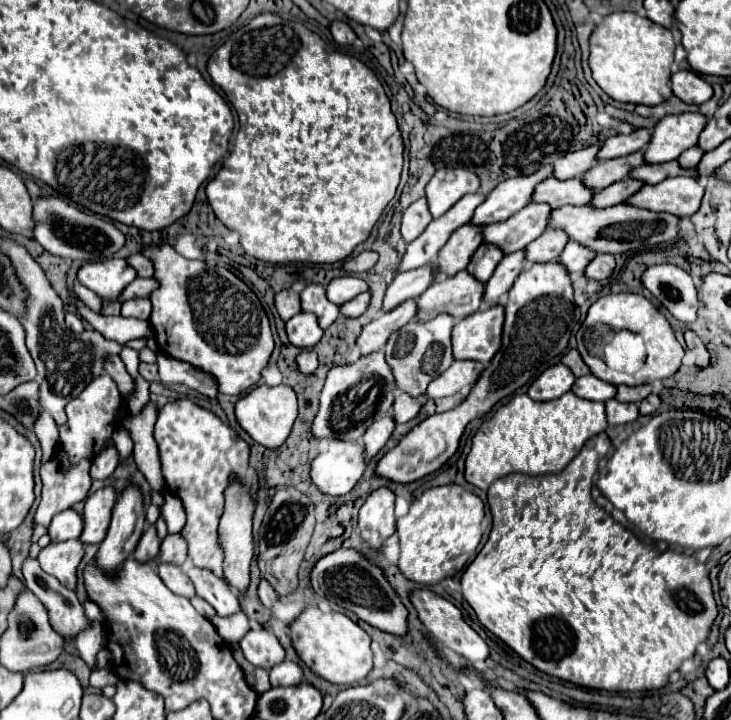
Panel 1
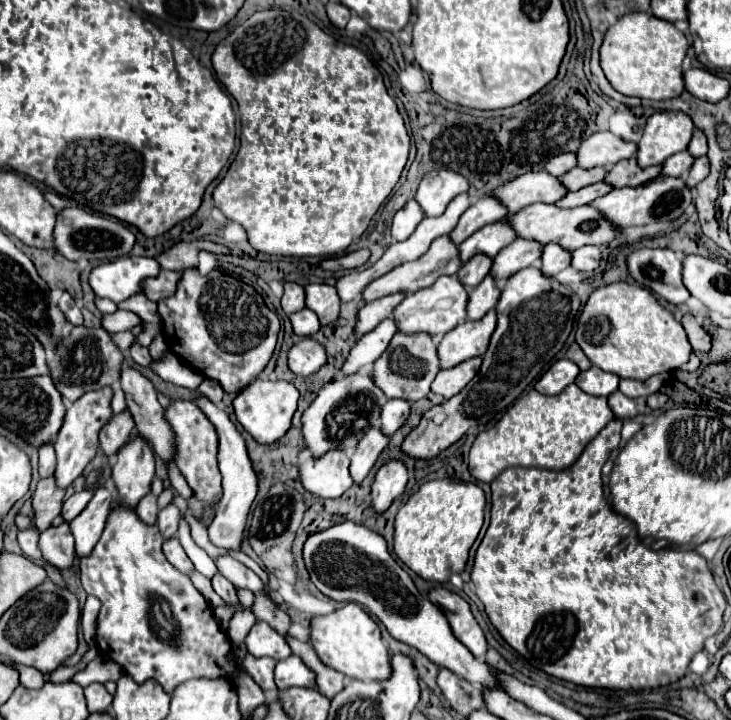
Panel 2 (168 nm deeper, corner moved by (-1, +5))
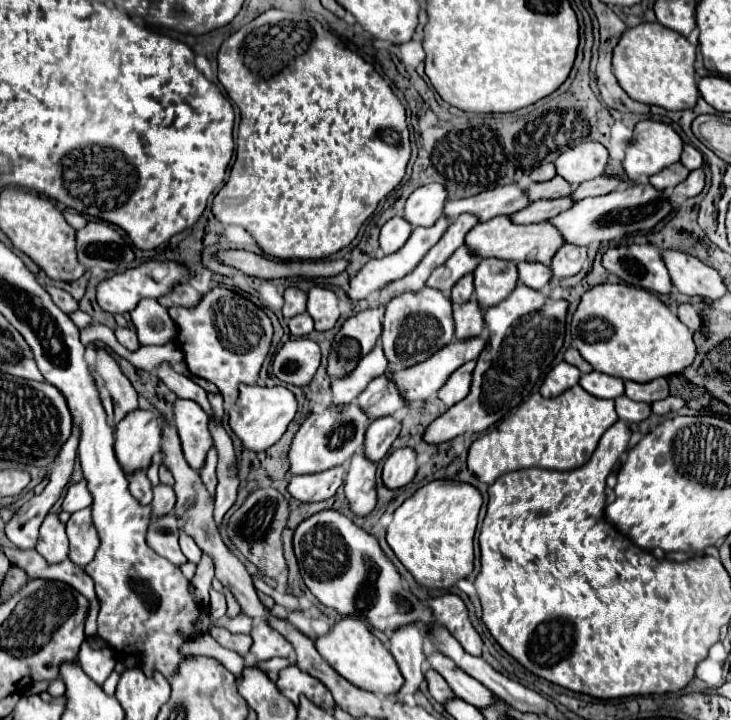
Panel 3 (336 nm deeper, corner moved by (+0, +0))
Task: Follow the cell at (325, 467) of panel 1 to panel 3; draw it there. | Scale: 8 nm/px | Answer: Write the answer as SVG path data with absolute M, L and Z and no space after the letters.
M333 467L329 471L321 471L321 473L313 473L313 475L291 477L287 491L297 501L317 503L317 501L333 497L341 483L343 483L343 469Z

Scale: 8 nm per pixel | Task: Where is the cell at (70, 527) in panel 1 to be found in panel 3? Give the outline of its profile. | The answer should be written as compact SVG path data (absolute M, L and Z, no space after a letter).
M79 481L79 483L71 483L65 491L63 497L63 505L61 509L67 513L75 513L79 509L85 509L91 505L91 493L87 491L87 481Z

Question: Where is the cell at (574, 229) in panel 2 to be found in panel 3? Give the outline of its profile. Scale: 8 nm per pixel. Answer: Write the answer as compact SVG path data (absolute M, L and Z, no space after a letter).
M495 217L491 221L475 225L467 237L465 245L473 255L479 259L503 259L503 261L537 261L537 263L549 263L549 259L555 255L555 251L563 245L563 239L555 227L549 227L549 223L535 223L535 225L515 225L507 217Z

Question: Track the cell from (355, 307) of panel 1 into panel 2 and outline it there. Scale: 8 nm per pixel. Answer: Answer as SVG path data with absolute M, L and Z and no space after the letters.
M450 236L436 238L436 240L432 242L430 250L428 250L422 258L418 258L418 260L414 260L414 262L408 262L408 264L402 264L402 266L390 270L388 274L376 278L374 282L370 282L370 284L364 288L364 292L362 292L362 300L364 300L364 302L372 302L372 300L376 300L376 298L382 298L382 296L388 296L388 294L400 292L400 290L402 290L402 292L416 292L416 290L420 290L420 288L426 288L426 286L434 284L436 278L442 276L442 274L456 274L456 270L458 270L460 266L462 266L462 260L458 258L458 244L456 244L456 242L450 242Z

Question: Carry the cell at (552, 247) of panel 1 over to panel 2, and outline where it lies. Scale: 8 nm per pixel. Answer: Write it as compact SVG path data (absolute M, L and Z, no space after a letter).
M518 238L516 242L500 250L500 254L494 258L492 274L496 276L496 280L502 282L522 268L538 266L540 258L542 258L542 246L538 246L538 242Z

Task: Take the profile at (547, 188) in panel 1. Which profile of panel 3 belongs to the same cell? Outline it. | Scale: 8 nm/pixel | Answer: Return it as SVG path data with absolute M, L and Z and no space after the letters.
M513 183L513 185L483 191L481 195L473 195L467 199L447 201L443 215L447 219L455 219L461 213L471 213L471 215L477 215L479 221L489 221L499 215L511 215L513 211L519 211L521 207L527 207L527 205L529 205L529 199L525 191Z

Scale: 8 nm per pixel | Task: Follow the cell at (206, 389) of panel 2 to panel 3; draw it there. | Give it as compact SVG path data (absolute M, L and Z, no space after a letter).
M209 393L209 403L213 409L213 419L209 423L215 447L219 451L219 465L217 465L217 487L215 487L215 521L221 523L225 511L233 505L237 497L237 471L233 471L235 465L235 453L231 437L225 433L223 427L223 397L217 393Z

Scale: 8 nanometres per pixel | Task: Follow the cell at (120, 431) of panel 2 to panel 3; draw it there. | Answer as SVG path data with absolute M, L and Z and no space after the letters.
M95 347L97 353L97 363L95 363L95 371L97 375L103 379L105 389L109 391L113 405L115 405L115 423L121 421L129 411L137 409L137 391L133 389L133 385L129 383L129 379L123 375L119 363L115 361L115 357L105 351L103 347Z

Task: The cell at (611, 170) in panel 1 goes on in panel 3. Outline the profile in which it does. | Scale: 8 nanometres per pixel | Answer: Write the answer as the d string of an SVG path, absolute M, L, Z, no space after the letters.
M555 175L551 181L543 181L543 183L531 183L529 187L525 187L525 193L529 195L531 201L539 201L539 199L559 199L559 197L567 197L571 193L571 185L561 179L559 175Z

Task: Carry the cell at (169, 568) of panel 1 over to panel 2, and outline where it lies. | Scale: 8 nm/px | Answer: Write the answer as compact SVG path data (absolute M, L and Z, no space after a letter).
M170 538L170 540L164 542L164 554L166 554L168 562L170 562L178 572L182 572L182 574L194 572L194 566L192 566L190 558L186 556L186 552L182 550L178 538Z

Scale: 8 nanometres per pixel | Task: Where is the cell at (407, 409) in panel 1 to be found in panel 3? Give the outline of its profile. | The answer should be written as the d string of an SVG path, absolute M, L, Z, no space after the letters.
M393 417L375 419L365 431L365 447L363 447L365 457L377 465L391 449L399 431L401 431L401 423L395 421Z

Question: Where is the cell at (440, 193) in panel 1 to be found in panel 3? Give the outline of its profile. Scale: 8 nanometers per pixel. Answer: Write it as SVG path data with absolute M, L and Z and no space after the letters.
M429 183L411 193L405 203L403 217L413 227L431 227L443 213L447 201L447 191L441 183Z

